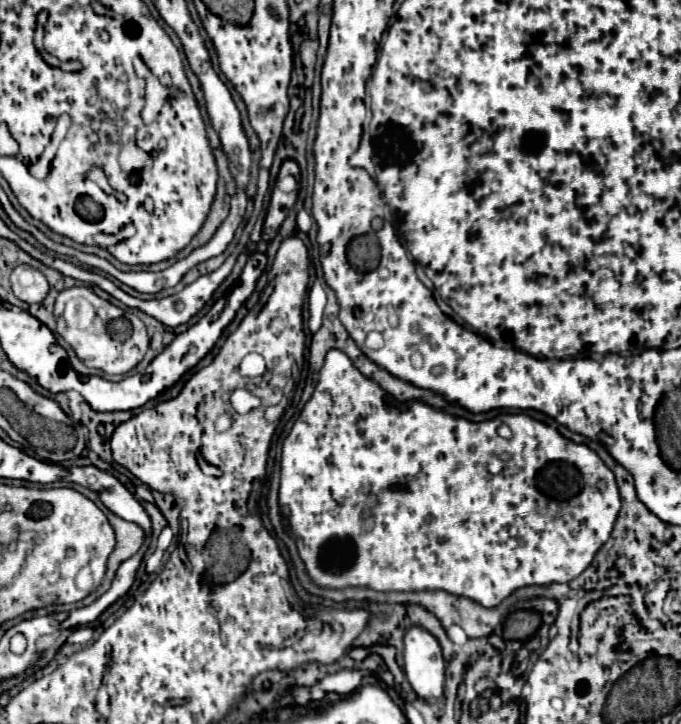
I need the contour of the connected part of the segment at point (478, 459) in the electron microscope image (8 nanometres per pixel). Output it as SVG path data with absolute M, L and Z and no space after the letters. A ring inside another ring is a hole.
M331 349L325 357L325 365L319 371L319 383L315 387L313 397L307 401L305 409L301 411L299 421L293 425L293 431L283 443L283 457L281 457L281 489L279 489L279 505L283 519L289 521L291 537L297 541L301 559L307 565L311 579L319 587L371 587L375 591L417 591L417 589L445 589L453 595L469 597L485 607L499 605L507 595L511 595L517 587L523 585L551 585L551 583L567 583L583 573L593 555L599 547L609 539L611 529L615 525L617 513L621 509L621 497L617 489L617 481L613 471L599 459L595 451L587 445L577 445L565 439L557 429L539 423L527 415L501 415L493 421L471 423L465 419L449 417L441 411L435 411L433 423L433 409L419 401L409 403L393 403L385 397L385 391L369 377L361 375L351 359L337 349ZM507 425L511 429L511 439L499 437L497 429ZM501 453L509 453L511 459L499 459Z

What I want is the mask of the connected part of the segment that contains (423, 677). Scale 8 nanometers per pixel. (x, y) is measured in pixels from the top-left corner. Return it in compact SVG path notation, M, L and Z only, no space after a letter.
M409 627L403 637L405 643L405 675L415 693L427 701L443 695L445 659L439 641L423 627Z

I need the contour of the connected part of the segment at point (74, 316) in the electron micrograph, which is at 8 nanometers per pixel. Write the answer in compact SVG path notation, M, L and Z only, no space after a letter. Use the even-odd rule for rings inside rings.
M71 287L61 291L55 301L55 319L57 333L73 347L79 359L87 359L89 367L103 369L111 375L129 372L142 361L150 345L141 319L135 315L127 319L123 309L97 297L89 287Z

